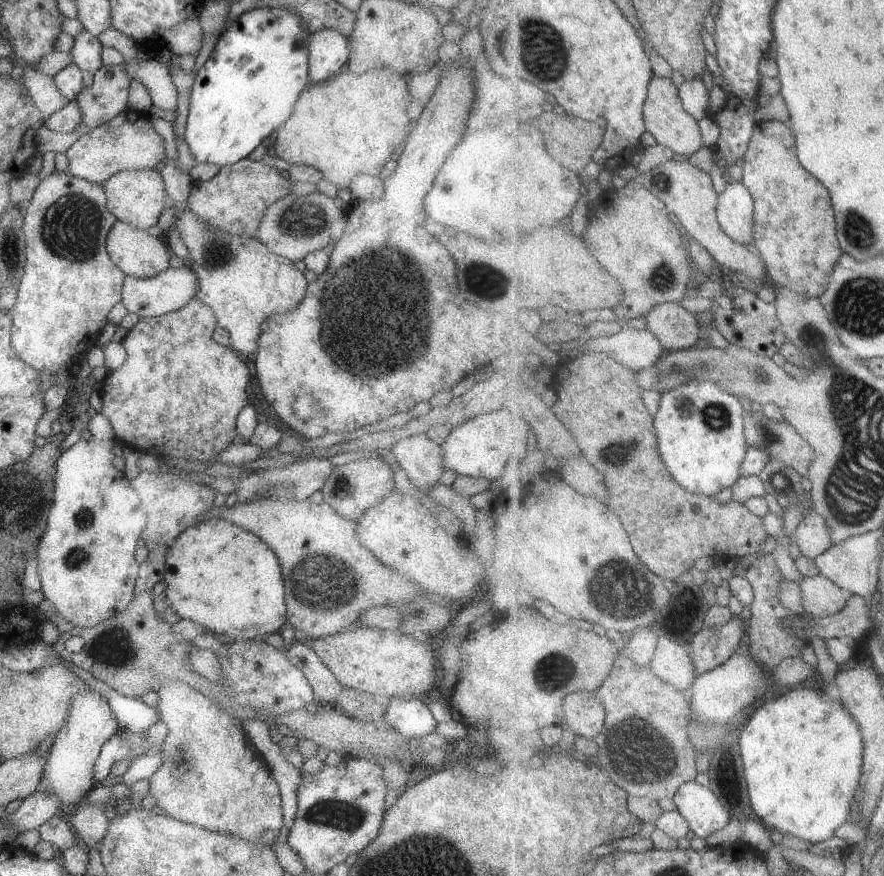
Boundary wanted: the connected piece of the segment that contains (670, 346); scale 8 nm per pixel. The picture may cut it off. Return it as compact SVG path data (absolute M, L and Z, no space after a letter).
M665 302L657 306L646 321L665 351L693 348L703 336L696 315L680 306L680 302Z

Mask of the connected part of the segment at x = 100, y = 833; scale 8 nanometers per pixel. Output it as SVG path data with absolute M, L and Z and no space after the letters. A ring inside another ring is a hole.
M83 804L83 806L71 810L69 826L76 834L76 838L87 847L100 842L110 824L105 817L102 806Z

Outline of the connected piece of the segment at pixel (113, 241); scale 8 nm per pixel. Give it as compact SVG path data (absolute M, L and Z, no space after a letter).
M119 220L107 232L105 250L123 275L151 278L169 266L170 256L161 240Z

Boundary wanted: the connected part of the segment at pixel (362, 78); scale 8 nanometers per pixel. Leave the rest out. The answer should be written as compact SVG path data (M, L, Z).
M385 64L361 74L345 70L323 82L307 82L289 118L272 133L275 156L289 165L306 165L319 170L322 178L333 182L337 188L347 189L355 174L378 177L387 158L405 138L405 126L409 124L407 104L412 101L411 92L407 90L403 74Z

